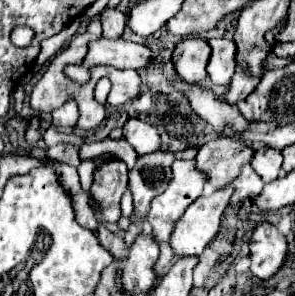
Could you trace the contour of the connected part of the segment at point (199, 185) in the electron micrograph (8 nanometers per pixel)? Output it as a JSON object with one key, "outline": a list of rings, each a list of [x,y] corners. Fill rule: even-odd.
{"outline":[[[175,160],[173,166],[173,178],[171,178],[171,184],[167,186],[167,190],[159,196],[155,196],[151,200],[151,210],[147,214],[147,220],[153,228],[153,236],[157,238],[157,244],[161,248],[161,254],[159,254],[159,260],[155,262],[155,274],[157,274],[157,280],[163,272],[165,266],[169,266],[173,262],[173,250],[169,248],[169,238],[171,238],[171,230],[175,228],[175,222],[183,216],[183,212],[189,208],[191,202],[195,202],[201,192],[203,192],[203,184],[207,182],[207,178],[203,178],[203,172],[201,170],[195,170],[195,162],[193,160]]]}

